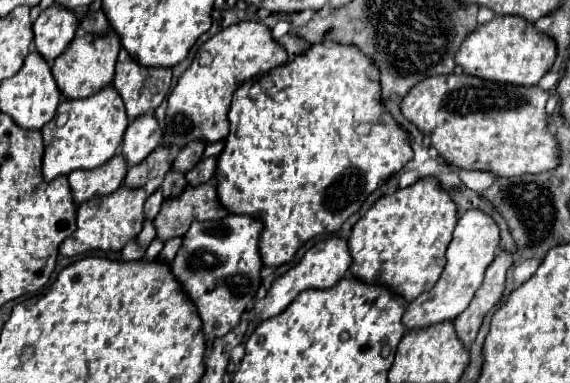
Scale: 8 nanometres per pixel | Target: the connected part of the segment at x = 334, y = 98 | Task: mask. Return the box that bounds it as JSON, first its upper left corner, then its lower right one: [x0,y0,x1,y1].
[216,44,412,266]

